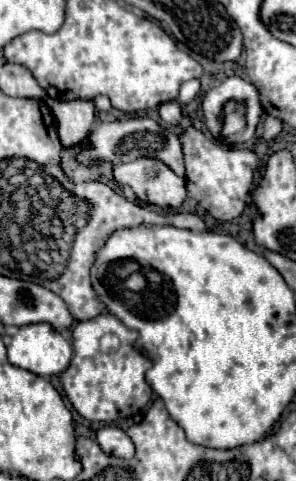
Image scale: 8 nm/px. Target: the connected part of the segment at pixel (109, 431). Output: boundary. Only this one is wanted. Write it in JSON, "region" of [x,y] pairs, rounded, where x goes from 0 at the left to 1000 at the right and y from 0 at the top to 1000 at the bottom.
{"region":[[[345,886],[324,898],[324,915],[331,915],[338,931],[372,948],[392,948],[392,952],[446,952],[453,948],[446,915],[399,886]]]}

